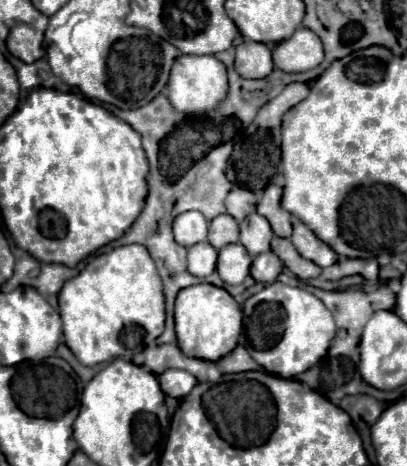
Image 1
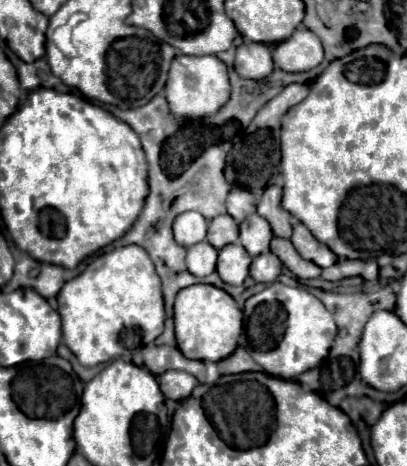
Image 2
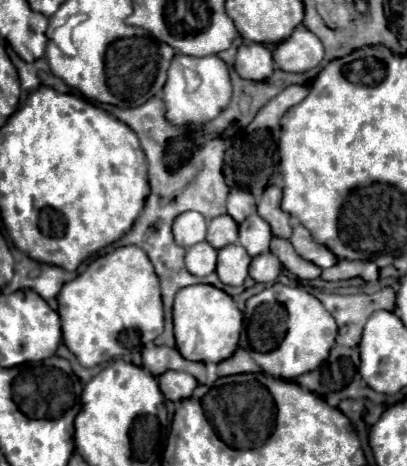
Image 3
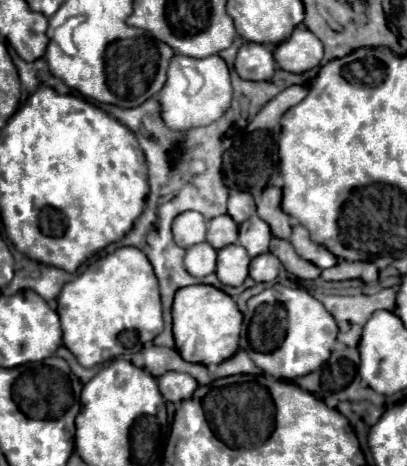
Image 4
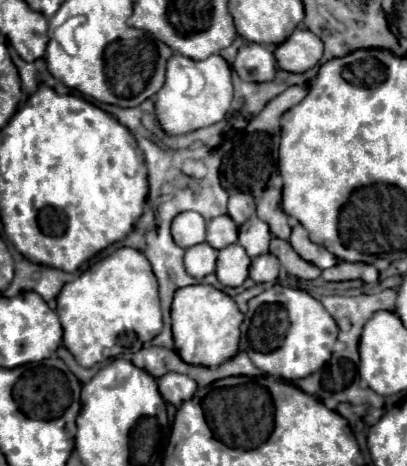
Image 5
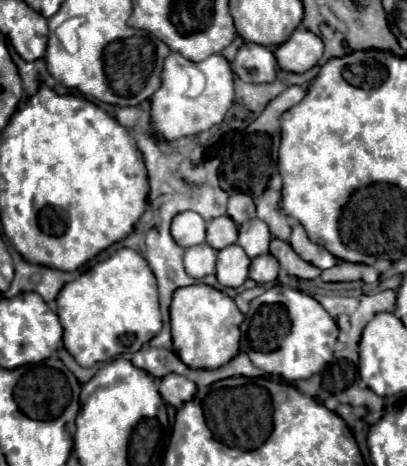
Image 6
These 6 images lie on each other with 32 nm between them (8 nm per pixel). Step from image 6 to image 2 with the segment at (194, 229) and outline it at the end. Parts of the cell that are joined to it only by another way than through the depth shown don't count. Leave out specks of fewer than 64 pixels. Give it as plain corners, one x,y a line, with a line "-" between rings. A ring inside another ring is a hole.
182,212
174,220
174,240
184,248
204,242
206,230
208,230
208,222
200,212

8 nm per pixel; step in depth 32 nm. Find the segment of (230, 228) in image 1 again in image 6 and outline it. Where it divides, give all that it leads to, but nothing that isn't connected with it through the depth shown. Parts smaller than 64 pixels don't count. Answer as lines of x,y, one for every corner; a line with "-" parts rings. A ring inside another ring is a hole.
218,216
218,218
210,220
206,226
206,242
214,250
220,250
220,248
226,248
236,242
236,232
238,232
238,228
230,216

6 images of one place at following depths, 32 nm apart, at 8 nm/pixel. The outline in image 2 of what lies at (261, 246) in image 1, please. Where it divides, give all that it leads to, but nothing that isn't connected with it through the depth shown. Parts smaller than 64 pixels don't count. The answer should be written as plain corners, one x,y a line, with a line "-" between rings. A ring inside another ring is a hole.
258,214
248,216
248,220
244,220
240,224
240,244
248,250
250,256
258,256
270,250
270,240
272,240
272,228
268,224
268,220
264,220

